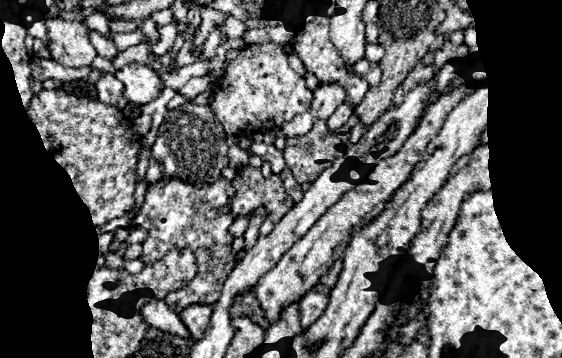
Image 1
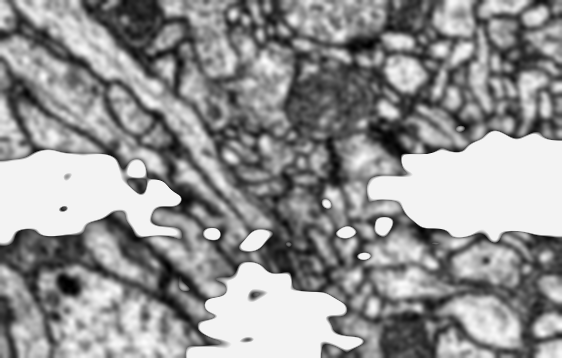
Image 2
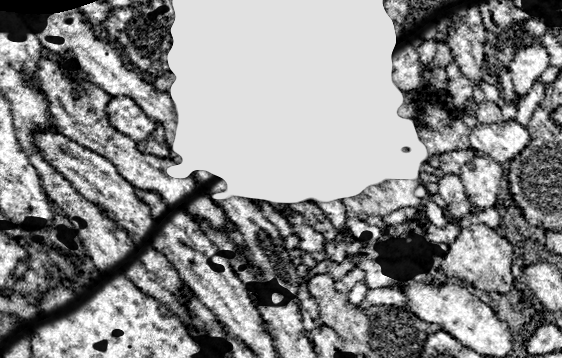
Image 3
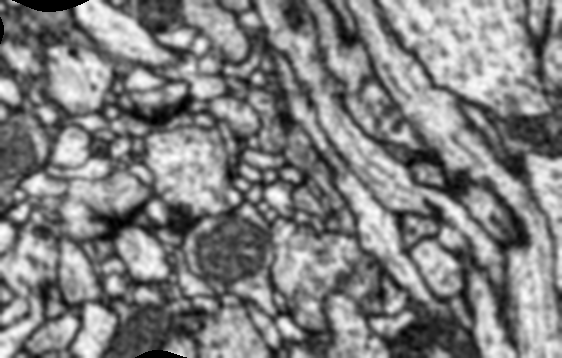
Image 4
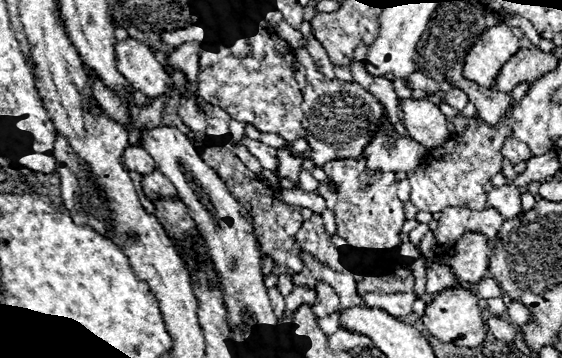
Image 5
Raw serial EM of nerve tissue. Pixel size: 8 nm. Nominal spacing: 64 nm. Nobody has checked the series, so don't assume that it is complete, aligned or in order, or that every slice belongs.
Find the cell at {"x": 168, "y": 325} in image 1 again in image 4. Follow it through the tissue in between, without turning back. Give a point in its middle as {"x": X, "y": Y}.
{"x": 387, "y": 327}

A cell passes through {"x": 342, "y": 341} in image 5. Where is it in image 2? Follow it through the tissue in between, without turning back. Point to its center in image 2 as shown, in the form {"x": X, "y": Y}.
{"x": 419, "y": 308}

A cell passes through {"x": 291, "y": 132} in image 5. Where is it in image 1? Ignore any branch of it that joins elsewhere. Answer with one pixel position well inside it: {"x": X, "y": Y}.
{"x": 176, "y": 216}

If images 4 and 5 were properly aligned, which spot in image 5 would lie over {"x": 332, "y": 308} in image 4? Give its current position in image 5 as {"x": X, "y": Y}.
{"x": 252, "y": 53}

